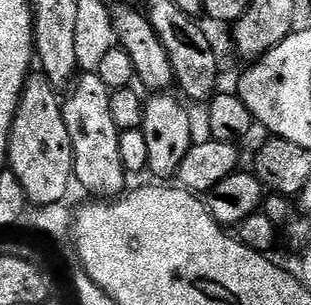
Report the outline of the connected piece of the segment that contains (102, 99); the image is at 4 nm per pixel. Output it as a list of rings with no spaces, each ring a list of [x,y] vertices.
[[[85,73],[79,74],[75,78],[72,86],[69,88],[68,94],[70,96],[65,96],[64,102],[62,103],[62,116],[64,117],[64,125],[68,125],[68,137],[72,137],[72,153],[74,154],[74,179],[77,182],[82,182],[88,190],[91,191],[91,196],[94,197],[117,197],[127,190],[128,184],[126,184],[126,179],[128,179],[128,172],[124,169],[124,165],[120,161],[120,126],[114,120],[114,103],[110,98],[112,98],[112,92],[108,85],[104,85],[104,81],[100,81],[100,77],[97,73],[90,73],[90,75],[85,75]]]

